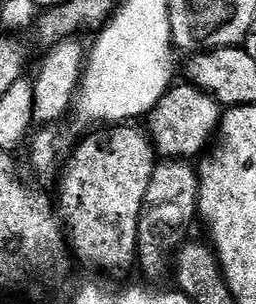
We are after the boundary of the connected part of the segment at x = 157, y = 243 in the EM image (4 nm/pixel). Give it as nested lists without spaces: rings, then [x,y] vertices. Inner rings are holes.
[[[162,161],[155,166],[138,222],[136,263],[150,279],[169,272],[179,247],[187,242],[186,226],[198,215],[198,172],[190,161]]]

